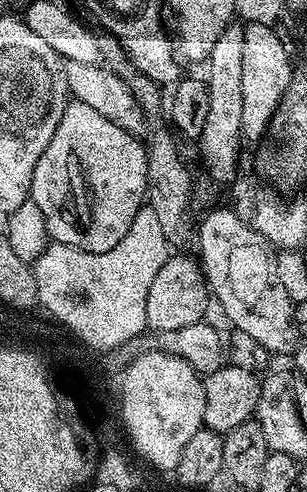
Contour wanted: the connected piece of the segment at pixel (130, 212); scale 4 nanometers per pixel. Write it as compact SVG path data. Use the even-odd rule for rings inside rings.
M72 99L45 154L37 162L31 179L29 199L37 204L44 216L47 235L54 243L80 248L82 252L103 252L113 249L133 226L133 218L145 207L147 195L147 149L144 141L133 132L126 132L117 122L109 122L105 114Z

